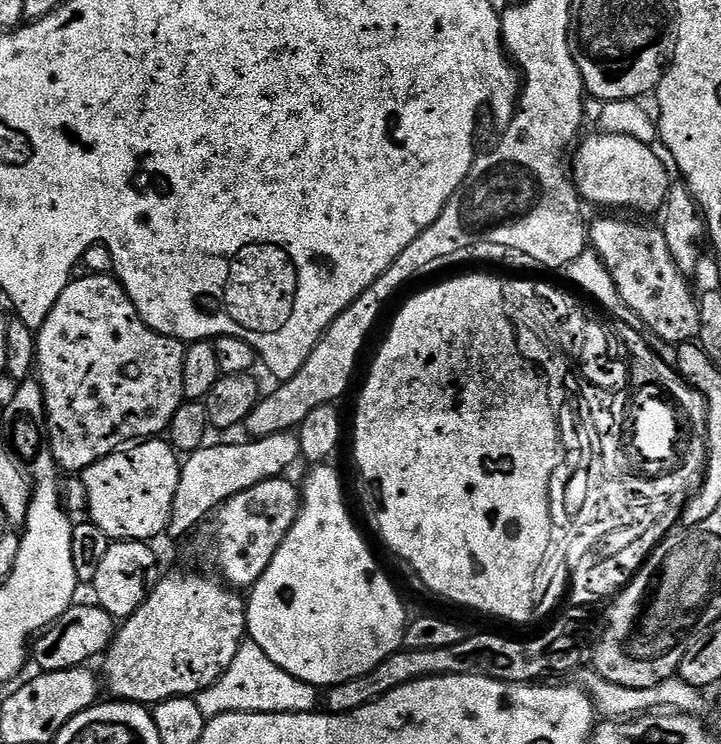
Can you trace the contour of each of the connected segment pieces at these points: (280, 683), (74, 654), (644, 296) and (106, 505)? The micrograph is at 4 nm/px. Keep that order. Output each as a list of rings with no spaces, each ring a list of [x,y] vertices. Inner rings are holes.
[[[248,638],[241,644],[238,654],[234,654],[234,662],[230,662],[226,671],[209,688],[197,692],[194,699],[198,710],[202,710],[205,721],[227,712],[302,714],[317,711],[318,689],[314,684],[294,678],[294,674],[286,674],[282,666],[266,658],[266,650],[262,650],[262,646]]]
[[[73,603],[61,618],[40,634],[31,645],[30,654],[37,669],[43,672],[74,669],[87,665],[90,659],[101,657],[116,635],[115,617],[97,604]]]
[[[620,214],[601,216],[604,217],[594,221],[593,224],[591,221],[588,228],[590,248],[591,251],[600,255],[600,260],[606,266],[610,278],[614,278],[614,286],[618,290],[622,302],[626,302],[626,306],[630,306],[630,310],[634,310],[634,314],[638,314],[638,318],[642,318],[642,322],[646,322],[648,331],[658,334],[658,338],[662,338],[662,342],[679,346],[695,341],[700,334],[698,330],[700,302],[697,293],[694,294],[688,289],[685,273],[680,272],[674,258],[670,258],[670,246],[666,246],[663,227],[656,225],[655,228],[652,224],[643,224],[640,221],[643,219],[625,218]]]
[[[145,438],[94,462],[94,466],[85,468],[82,473],[91,523],[105,532],[112,542],[152,542],[155,536],[163,537],[172,517],[181,463],[176,449],[164,438]]]

